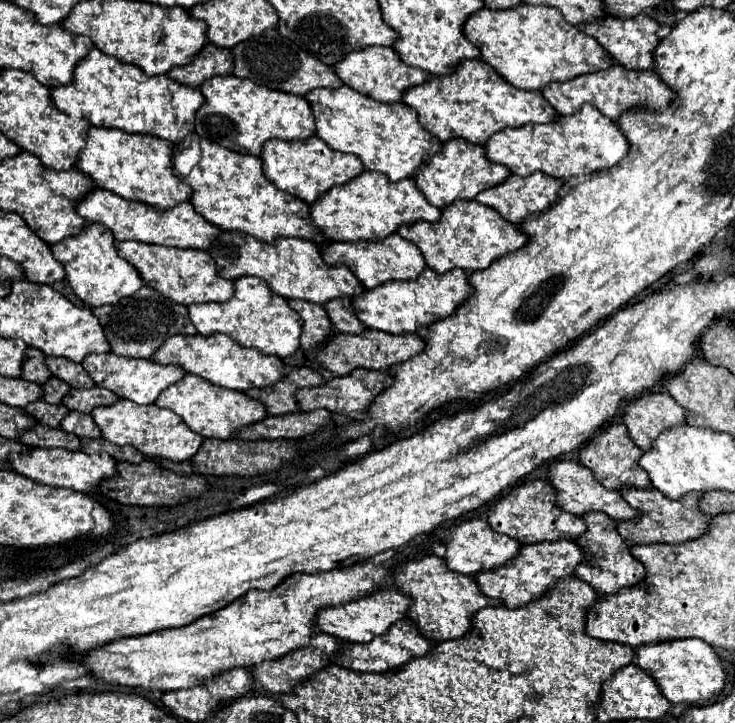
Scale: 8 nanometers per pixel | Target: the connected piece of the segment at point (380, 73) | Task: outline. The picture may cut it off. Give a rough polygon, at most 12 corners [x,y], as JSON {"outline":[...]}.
{"outline":[[392,48],[350,52],[336,76],[378,102],[400,102],[428,72]]}

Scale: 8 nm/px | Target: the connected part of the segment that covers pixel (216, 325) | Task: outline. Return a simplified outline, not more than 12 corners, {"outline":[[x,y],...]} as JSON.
{"outline":[[256,276],[222,304],[190,304],[202,336],[222,332],[278,358],[302,334],[282,296]]}

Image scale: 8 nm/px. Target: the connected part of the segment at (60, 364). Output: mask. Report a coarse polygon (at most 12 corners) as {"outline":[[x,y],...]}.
{"outline":[[50,356],[46,366],[54,378],[72,388],[92,388],[82,364]]}

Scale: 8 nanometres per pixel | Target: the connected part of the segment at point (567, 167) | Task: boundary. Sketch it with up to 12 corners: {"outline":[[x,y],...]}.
{"outline":[[592,104],[496,132],[486,158],[512,174],[612,168],[630,144]]}

